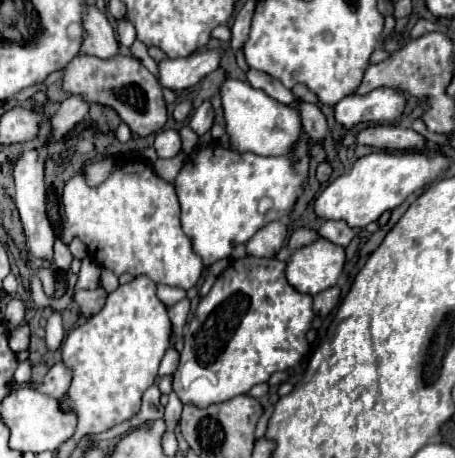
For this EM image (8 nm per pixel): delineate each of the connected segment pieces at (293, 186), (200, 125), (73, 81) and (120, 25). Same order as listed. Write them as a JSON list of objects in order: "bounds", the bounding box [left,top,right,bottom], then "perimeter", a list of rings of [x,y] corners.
[{"bounds":[173,142,307,266],"perimeter":[[[217,142],[207,144],[205,148],[193,150],[185,160],[179,176],[173,186],[181,204],[181,224],[185,234],[193,240],[193,250],[203,258],[205,266],[215,264],[221,258],[229,258],[231,250],[237,244],[245,244],[259,228],[273,220],[281,220],[291,214],[295,200],[299,198],[299,190],[307,178],[307,158],[293,154],[287,156],[257,156],[251,152],[239,154]]]},{"bounds":[189,100,215,136],"perimeter":[[[205,100],[205,102],[193,112],[193,116],[191,116],[191,120],[189,120],[189,126],[201,136],[201,134],[205,134],[205,132],[213,126],[213,114],[215,114],[215,110],[213,110],[211,102]]]},{"bounds":[63,54,167,136],"perimeter":[[[115,54],[111,60],[99,60],[97,56],[75,56],[63,68],[63,90],[73,96],[87,96],[89,104],[113,108],[137,136],[155,134],[167,122],[167,108],[157,78],[133,56]]]},{"bounds":[117,19,136,48],"perimeter":[[[121,19],[117,23],[117,38],[120,45],[130,48],[135,41],[136,30],[127,19]]]}]

